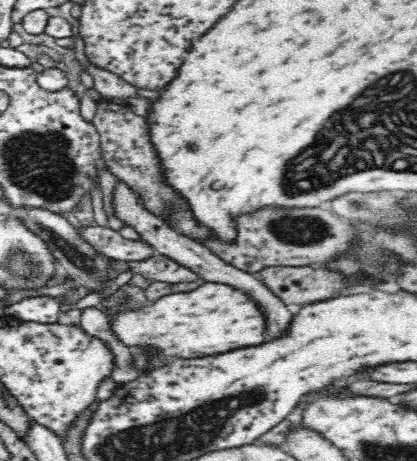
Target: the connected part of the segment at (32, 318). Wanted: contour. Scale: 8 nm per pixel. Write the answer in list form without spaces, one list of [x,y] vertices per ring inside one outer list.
[[[38,296],[38,298],[26,298],[14,306],[6,306],[4,314],[32,324],[56,324],[60,316],[60,306],[62,304],[56,298]]]

